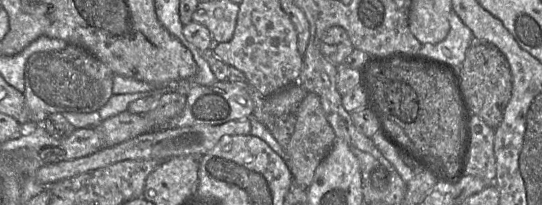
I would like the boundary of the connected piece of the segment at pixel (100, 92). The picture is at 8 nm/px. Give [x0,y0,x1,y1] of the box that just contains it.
[24,46,114,125]

